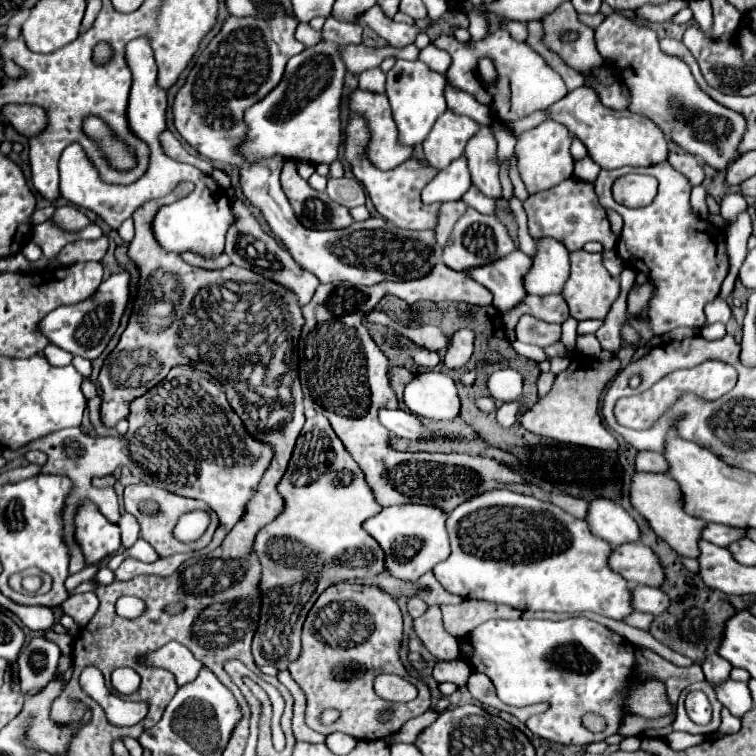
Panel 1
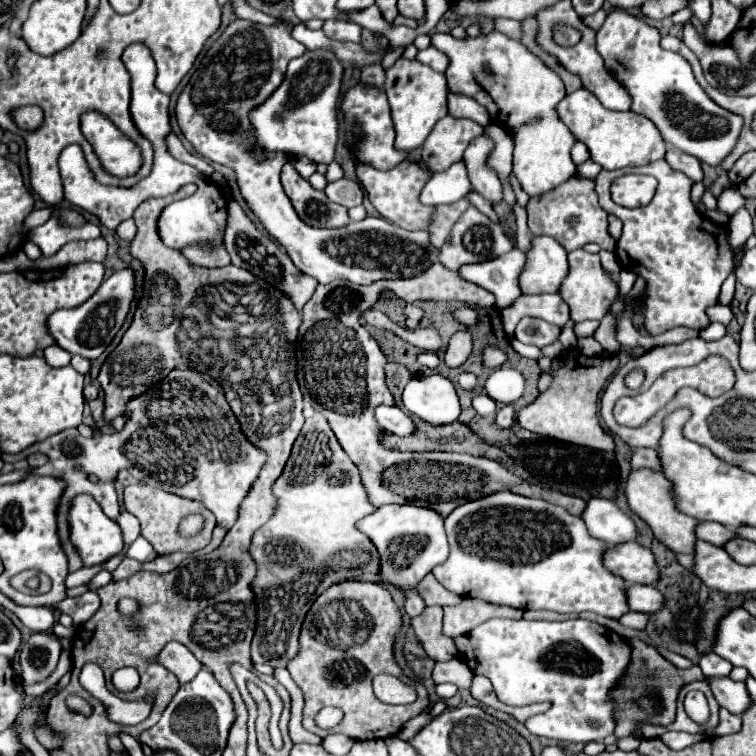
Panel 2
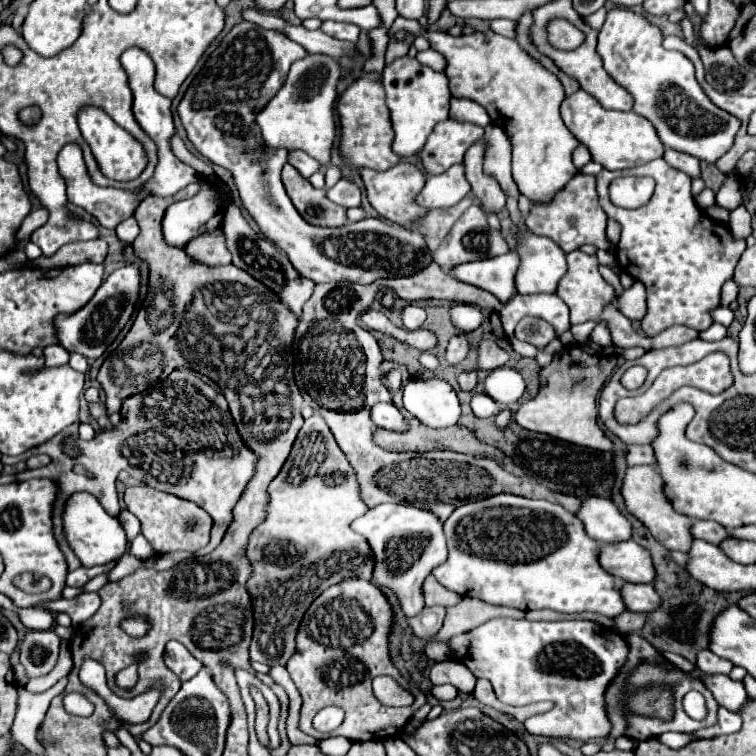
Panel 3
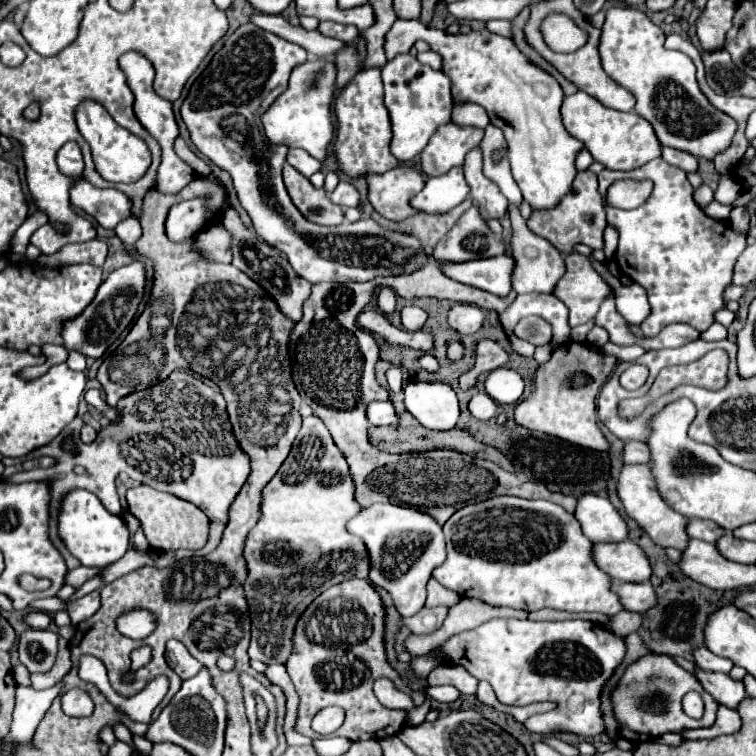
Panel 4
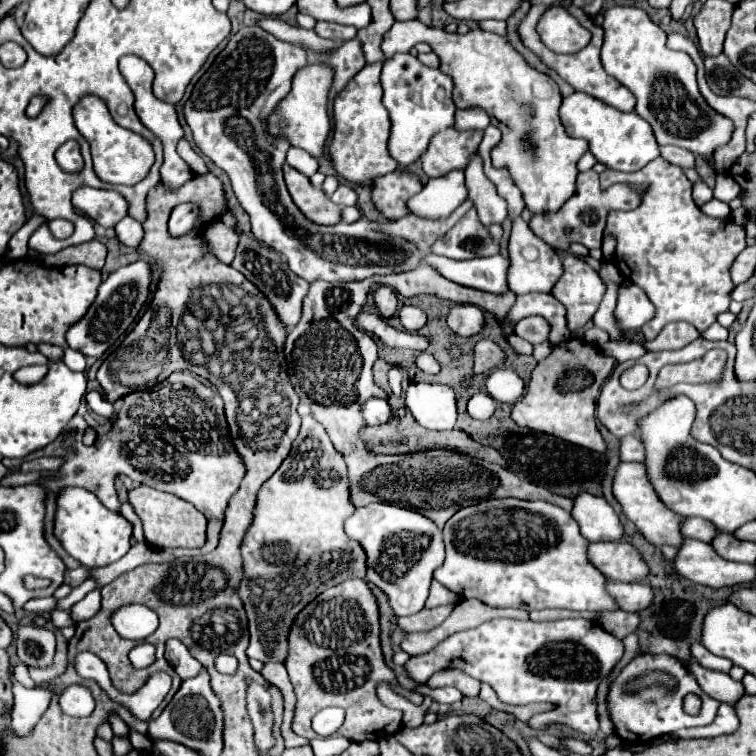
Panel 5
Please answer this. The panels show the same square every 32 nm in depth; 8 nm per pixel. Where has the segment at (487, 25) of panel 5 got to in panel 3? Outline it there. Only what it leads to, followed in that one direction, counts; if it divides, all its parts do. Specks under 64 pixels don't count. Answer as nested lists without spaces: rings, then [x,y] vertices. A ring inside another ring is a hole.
[[[492,20],[492,22],[490,22],[490,30],[498,32],[498,34],[504,34],[504,36],[508,36],[508,38],[514,38],[514,36],[516,36],[514,26],[516,26],[514,20]]]

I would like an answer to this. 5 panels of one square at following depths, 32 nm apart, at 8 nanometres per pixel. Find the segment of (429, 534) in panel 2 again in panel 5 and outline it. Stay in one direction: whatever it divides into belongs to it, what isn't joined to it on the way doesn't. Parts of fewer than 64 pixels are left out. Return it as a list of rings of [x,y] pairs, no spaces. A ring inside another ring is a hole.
[[[368,504],[364,508],[358,508],[350,518],[344,522],[344,530],[352,540],[358,540],[358,544],[366,552],[366,580],[376,584],[390,602],[390,608],[396,616],[412,616],[424,608],[429,594],[434,570],[444,564],[444,542],[442,542],[442,530],[432,524],[426,516],[420,516],[418,512],[412,512],[408,508],[392,506],[392,504]],[[430,538],[438,538],[438,546],[430,542]]]

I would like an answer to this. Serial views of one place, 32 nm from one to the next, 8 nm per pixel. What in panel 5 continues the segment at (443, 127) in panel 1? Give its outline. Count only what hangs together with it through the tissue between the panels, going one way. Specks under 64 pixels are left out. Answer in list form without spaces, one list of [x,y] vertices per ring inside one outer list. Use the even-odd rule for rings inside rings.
[[[456,128],[438,132],[428,146],[428,152],[422,156],[426,176],[438,178],[452,170],[466,170],[480,140],[482,132],[456,132]]]

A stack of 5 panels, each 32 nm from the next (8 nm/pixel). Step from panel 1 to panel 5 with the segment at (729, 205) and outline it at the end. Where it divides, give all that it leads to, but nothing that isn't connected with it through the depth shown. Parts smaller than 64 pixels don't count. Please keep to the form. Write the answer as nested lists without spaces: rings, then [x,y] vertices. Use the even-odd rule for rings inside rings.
[[[718,174],[716,176],[716,186],[714,186],[714,198],[722,202],[730,202],[740,194],[738,184],[728,176],[728,174]]]

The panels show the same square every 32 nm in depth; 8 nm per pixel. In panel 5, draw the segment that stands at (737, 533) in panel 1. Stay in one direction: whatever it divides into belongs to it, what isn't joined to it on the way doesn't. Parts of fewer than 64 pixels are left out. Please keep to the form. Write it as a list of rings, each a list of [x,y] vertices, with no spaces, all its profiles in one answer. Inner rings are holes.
[[[696,516],[684,518],[680,532],[684,538],[696,538],[696,540],[704,540],[704,542],[710,542],[716,536],[716,528],[708,520],[696,518]]]

